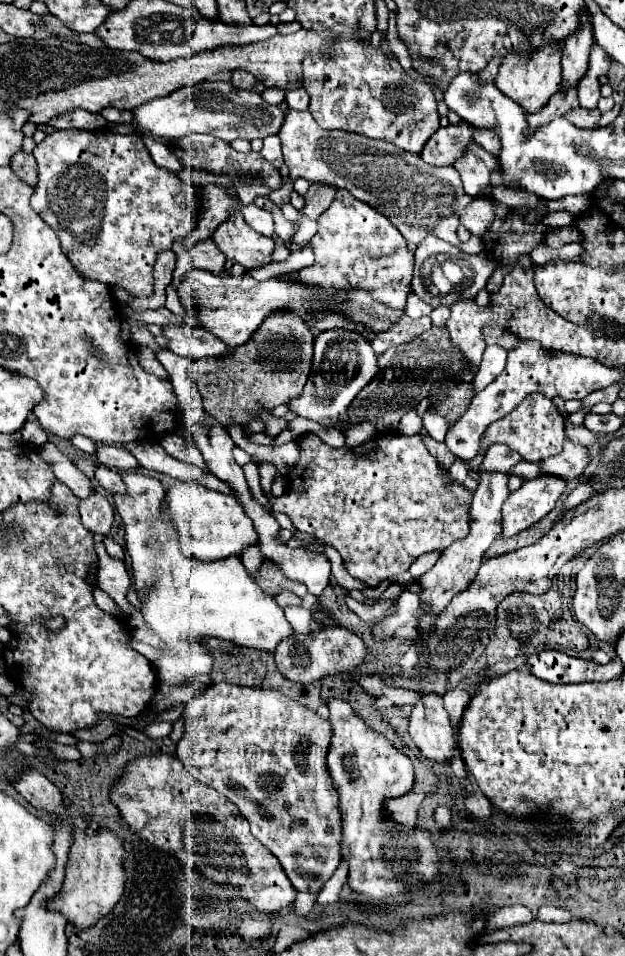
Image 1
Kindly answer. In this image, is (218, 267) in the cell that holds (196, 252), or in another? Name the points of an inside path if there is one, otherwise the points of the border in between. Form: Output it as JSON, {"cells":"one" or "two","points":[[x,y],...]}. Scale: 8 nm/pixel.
{"cells":"one","points":[[207,262]]}

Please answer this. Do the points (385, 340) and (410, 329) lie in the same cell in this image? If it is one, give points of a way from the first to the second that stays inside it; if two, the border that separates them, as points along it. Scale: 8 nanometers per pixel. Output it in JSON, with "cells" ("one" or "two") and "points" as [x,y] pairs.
{"cells":"one","points":[[390,334],[397,338]]}

